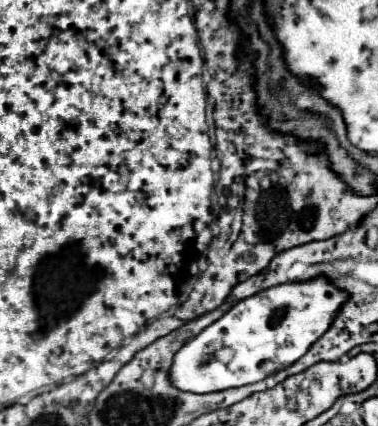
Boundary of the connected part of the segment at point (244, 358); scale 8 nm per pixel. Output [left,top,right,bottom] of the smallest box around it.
[169,276,347,394]

